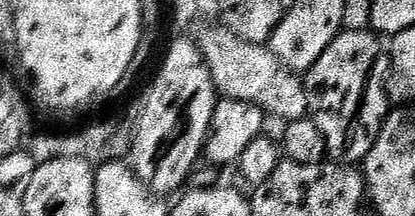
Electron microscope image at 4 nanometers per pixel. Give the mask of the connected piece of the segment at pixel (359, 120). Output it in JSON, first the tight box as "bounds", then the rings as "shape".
{"bounds":[303,30,391,164],"shape":[[[348,30],[338,34],[327,52],[323,52],[319,60],[315,60],[310,70],[304,71],[303,81],[308,117],[317,125],[323,136],[326,155],[338,164],[361,164],[371,152],[391,109],[387,93],[387,50],[386,47],[385,50],[381,47],[382,39],[376,33],[364,34],[361,30]]]}

